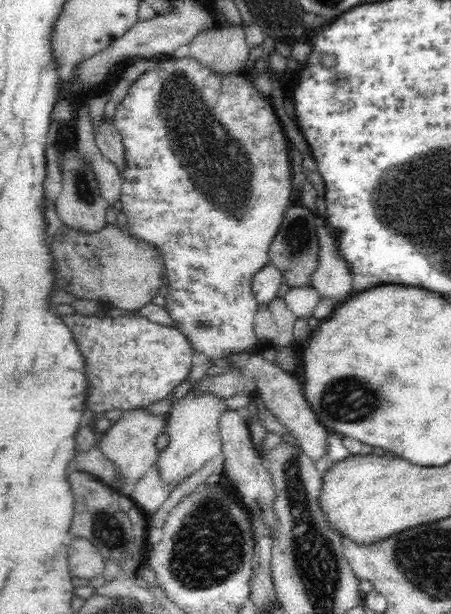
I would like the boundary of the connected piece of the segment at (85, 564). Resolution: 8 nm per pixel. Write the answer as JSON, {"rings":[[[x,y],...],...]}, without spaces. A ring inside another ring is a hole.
{"rings":[[[72,538],[68,549],[71,576],[93,579],[104,572],[104,558],[88,539]]]}

